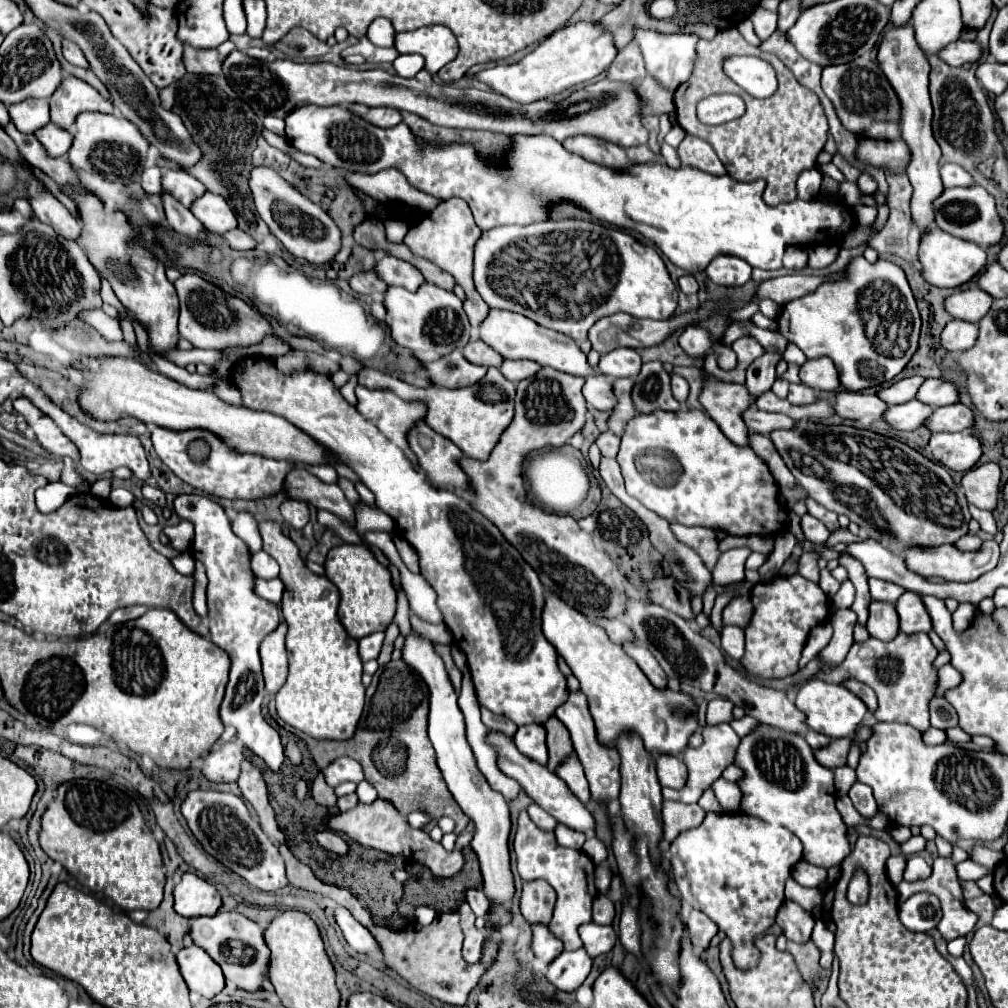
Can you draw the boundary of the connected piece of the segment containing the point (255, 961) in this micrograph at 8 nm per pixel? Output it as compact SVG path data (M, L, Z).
M219 911L213 917L195 917L189 931L195 945L205 949L225 973L225 979L233 981L239 989L259 991L269 971L269 947L263 941L263 929L237 911Z

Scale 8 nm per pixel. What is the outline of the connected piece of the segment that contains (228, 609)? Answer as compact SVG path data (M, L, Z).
M177 495L175 513L179 519L193 523L195 537L191 555L205 565L207 573L207 607L211 641L225 649L231 659L227 693L221 705L221 719L237 729L239 739L261 757L271 771L279 771L285 755L279 733L265 723L261 715L261 703L265 695L259 643L279 625L279 607L255 593L255 573L251 571L251 553L247 545L231 531L231 523L219 503L207 495Z

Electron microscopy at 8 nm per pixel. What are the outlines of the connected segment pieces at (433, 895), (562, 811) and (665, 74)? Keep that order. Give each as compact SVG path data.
M465 847L465 849L463 849L463 857L465 857L465 865L463 865L461 873L459 873L457 877L449 877L449 879L433 877L431 871L429 871L425 865L421 865L421 863L409 863L405 869L407 869L409 873L417 873L417 875L419 875L419 881L411 881L411 883L405 885L403 899L399 901L399 913L401 913L405 919L409 919L409 921L415 921L415 909L417 909L419 905L431 907L431 909L435 909L437 913L449 913L449 911L455 911L455 909L465 901L467 889L481 889L483 879L481 879L477 855L473 853L471 847Z
M489 733L489 743L493 743L493 747L497 747L497 753L499 753L499 765L501 765L501 771L513 779L519 781L519 785L525 789L525 793L537 803L541 805L549 815L553 815L557 819L557 823L563 823L575 831L581 831L585 833L587 837L595 835L595 819L593 815L585 809L585 805L575 797L571 795L569 787L555 775L551 773L547 767L527 759L525 755L521 755L517 751L517 747L509 741L509 737L505 737L503 733Z
M633 29L633 41L639 45L647 73L667 91L675 91L691 75L695 61L695 35L659 35Z

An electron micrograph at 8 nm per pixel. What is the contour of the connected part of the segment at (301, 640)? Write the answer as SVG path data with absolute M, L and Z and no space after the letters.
M261 521L259 533L263 539L263 551L269 553L279 563L279 567L281 567L279 579L285 583L281 609L283 609L283 615L285 615L285 621L289 627L289 631L287 631L289 677L275 695L277 715L285 723L289 723L291 727L303 731L305 735L309 735L313 739L351 739L357 729L363 707L365 707L365 687L361 685L363 665L361 665L361 659L357 653L357 641L345 633L343 625L337 619L339 591L325 575L315 575L305 567L303 559L299 557L297 545L289 537L285 537L283 527L279 523Z

